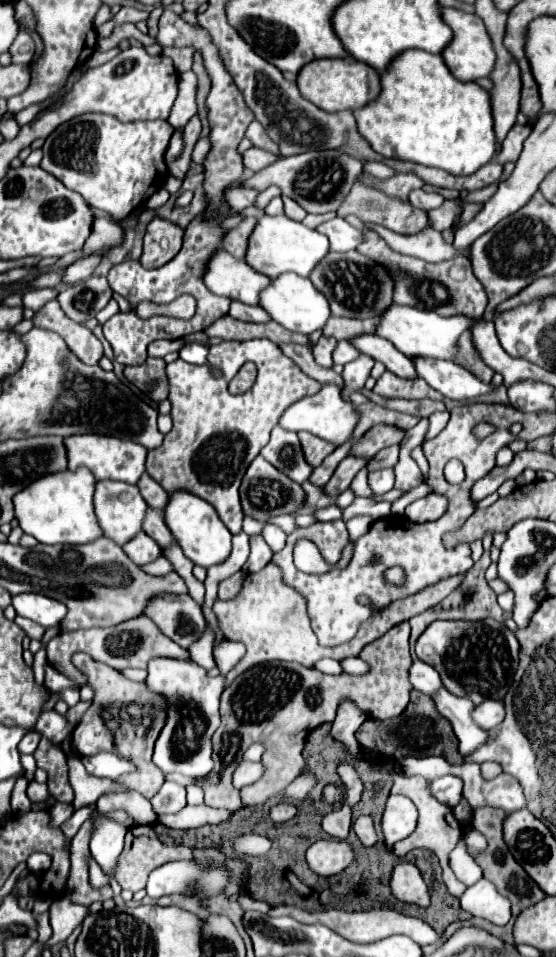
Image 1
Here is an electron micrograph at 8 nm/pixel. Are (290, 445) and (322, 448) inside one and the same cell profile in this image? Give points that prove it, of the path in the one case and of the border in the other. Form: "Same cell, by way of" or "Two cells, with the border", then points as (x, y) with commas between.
Two cells, with the border (297, 433), (305, 457), (307, 457), (307, 461), (313, 467), (315, 467)

